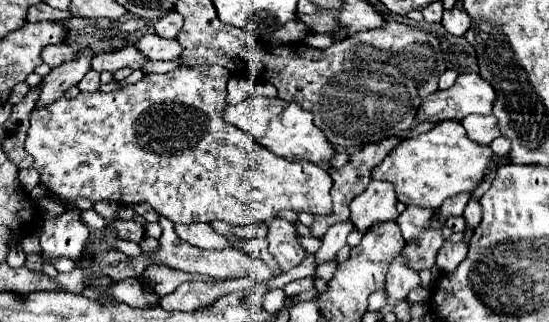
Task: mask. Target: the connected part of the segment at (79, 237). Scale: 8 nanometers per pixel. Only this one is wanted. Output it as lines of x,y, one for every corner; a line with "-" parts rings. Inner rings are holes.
67,207
65,213
45,219
43,231
39,235
45,261
49,261
51,257
81,257
89,239
89,229
83,223
81,213
83,211
77,207

